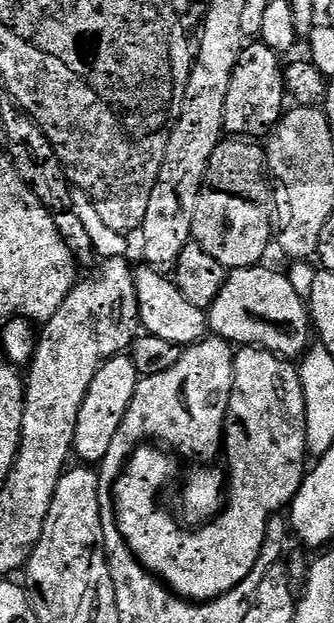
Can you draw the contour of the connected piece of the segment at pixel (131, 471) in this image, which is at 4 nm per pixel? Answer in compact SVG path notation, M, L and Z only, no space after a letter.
M239 347L234 354L234 385L230 413L224 429L224 460L228 469L228 487L224 492L224 507L209 524L191 530L183 526L166 508L158 505L162 491L174 480L179 461L165 447L140 446L114 484L114 518L118 533L130 547L146 571L158 577L176 596L191 602L209 602L229 596L249 581L252 570L258 567L260 550L266 541L270 521L281 510L294 503L300 486L306 481L308 449L306 446L306 395L297 367L289 359L263 348Z

